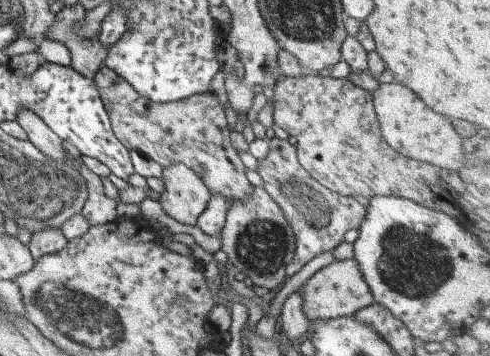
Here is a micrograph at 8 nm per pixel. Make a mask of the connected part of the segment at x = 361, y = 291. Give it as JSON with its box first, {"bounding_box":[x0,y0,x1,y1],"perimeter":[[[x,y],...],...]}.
{"bounding_box":[300,258,374,323],"perimeter":[[[354,258],[334,259],[332,263],[313,273],[301,287],[300,296],[303,299],[301,306],[304,315],[309,319],[309,323],[312,320],[346,317],[374,302],[366,283],[362,281]]]}

